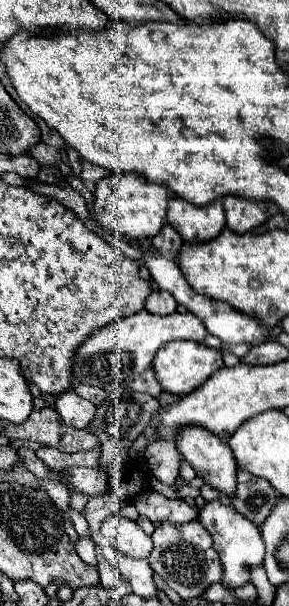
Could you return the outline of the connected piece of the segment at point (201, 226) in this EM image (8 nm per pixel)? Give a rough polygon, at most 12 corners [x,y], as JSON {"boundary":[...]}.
{"boundary":[[171,196],[167,224],[185,242],[209,242],[225,228],[221,200],[193,206]]}

